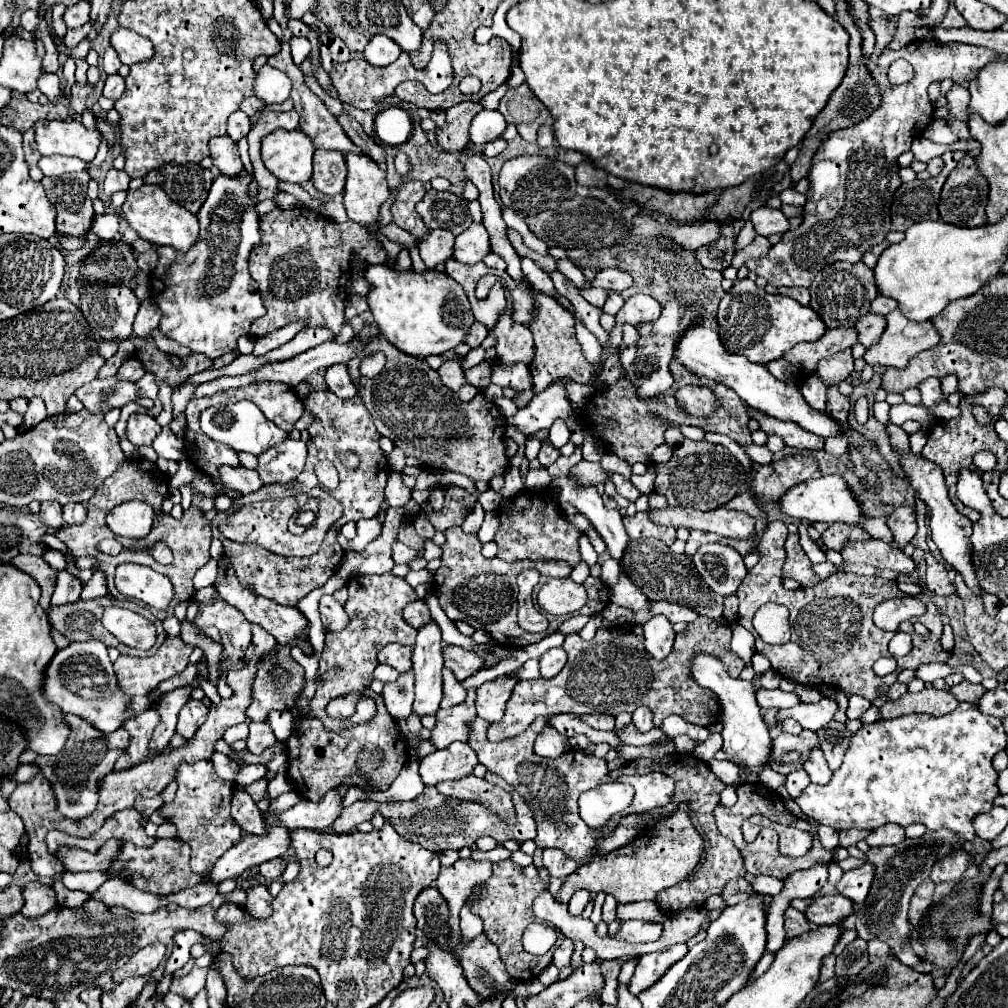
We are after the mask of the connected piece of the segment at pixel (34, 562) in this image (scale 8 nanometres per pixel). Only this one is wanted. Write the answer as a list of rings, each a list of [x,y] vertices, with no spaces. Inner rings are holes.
[[[18,555],[10,561],[16,569],[28,573],[42,589],[42,597],[40,597],[40,605],[44,609],[48,609],[50,605],[50,597],[54,591],[54,583],[56,583],[56,571],[42,559],[36,555]]]

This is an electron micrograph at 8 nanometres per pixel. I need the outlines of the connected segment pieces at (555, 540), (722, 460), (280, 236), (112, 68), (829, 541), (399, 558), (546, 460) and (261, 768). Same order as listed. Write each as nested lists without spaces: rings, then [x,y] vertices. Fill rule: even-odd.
[[[542,489],[542,491],[520,491],[514,495],[500,511],[500,529],[494,537],[494,543],[498,545],[496,557],[504,561],[546,561],[546,559],[560,559],[570,565],[578,565],[581,559],[579,553],[578,539],[583,534],[582,531],[570,525],[566,515],[562,513],[560,505],[556,503],[556,493],[552,489]]]
[[[684,439],[684,443],[674,449],[674,457],[668,463],[654,465],[654,469],[654,491],[664,495],[670,507],[694,507],[700,511],[714,511],[736,497],[742,491],[742,485],[746,485],[746,471],[740,461],[726,447],[708,441]]]
[[[308,207],[270,211],[260,219],[260,235],[262,241],[250,257],[250,275],[260,285],[266,315],[252,323],[252,337],[264,337],[298,319],[308,319],[308,327],[320,325],[340,333],[346,321],[344,285],[349,283],[352,251],[370,265],[386,261],[386,251],[372,233],[352,221],[334,223]],[[346,231],[354,231],[354,237],[348,237]]]
[[[108,47],[106,49],[106,53],[102,55],[102,71],[106,73],[106,75],[112,75],[112,73],[118,73],[118,69],[120,69],[120,59],[116,57],[116,53],[114,53],[114,49],[112,47]]]
[[[832,523],[824,533],[822,533],[822,541],[828,549],[834,549],[834,551],[840,551],[844,547],[844,543],[848,539],[852,541],[864,541],[868,539],[870,535],[866,531],[862,531],[860,527],[854,527],[854,525],[846,525],[846,523]]]
[[[394,541],[394,545],[392,545],[392,559],[394,559],[394,563],[408,563],[414,557],[416,557],[414,549],[410,549],[408,545],[404,545],[400,541]]]
[[[542,443],[542,449],[540,449],[540,453],[538,453],[538,461],[542,463],[542,467],[548,467],[548,465],[552,465],[560,455],[562,455],[560,449],[556,449],[554,445]]]
[[[252,764],[240,768],[235,782],[239,785],[246,786],[259,780],[267,773],[267,767],[262,764]]]

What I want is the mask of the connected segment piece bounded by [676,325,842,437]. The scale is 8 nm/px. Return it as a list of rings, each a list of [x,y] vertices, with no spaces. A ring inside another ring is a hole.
[[[694,325],[688,333],[684,333],[684,337],[680,339],[680,345],[676,345],[676,361],[680,361],[690,371],[696,371],[698,375],[704,375],[708,379],[724,383],[726,387],[734,389],[738,393],[738,397],[742,401],[746,401],[750,407],[754,407],[758,411],[764,411],[770,417],[776,417],[780,421],[792,421],[792,423],[800,425],[802,429],[806,429],[814,435],[820,435],[820,437],[842,435],[840,423],[828,411],[812,409],[806,403],[806,399],[802,397],[798,385],[794,385],[792,381],[788,381],[788,383],[778,381],[766,369],[766,365],[758,365],[758,363],[748,361],[746,357],[728,353],[720,343],[718,333],[704,327],[704,325]]]

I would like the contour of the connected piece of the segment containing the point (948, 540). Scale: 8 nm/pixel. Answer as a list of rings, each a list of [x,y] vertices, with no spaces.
[[[888,425],[888,433],[890,433],[890,441],[894,445],[894,449],[902,455],[902,467],[908,475],[908,481],[910,485],[920,493],[920,497],[924,499],[924,503],[928,505],[928,525],[930,525],[930,533],[932,533],[932,541],[936,543],[936,547],[940,549],[942,553],[942,559],[952,567],[956,569],[966,587],[974,593],[974,595],[982,595],[982,587],[976,579],[976,573],[974,573],[974,567],[972,567],[972,545],[970,545],[970,533],[972,533],[972,523],[960,515],[952,501],[948,499],[948,489],[944,485],[944,475],[942,475],[942,469],[936,469],[936,465],[932,465],[930,461],[924,461],[922,455],[914,455],[910,453],[910,447],[908,447],[908,433],[898,427],[898,425]]]

